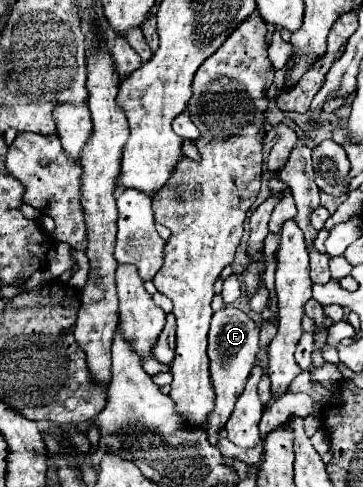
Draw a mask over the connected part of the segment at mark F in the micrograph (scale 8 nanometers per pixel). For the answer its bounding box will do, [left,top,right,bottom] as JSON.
[207,306,259,444]

